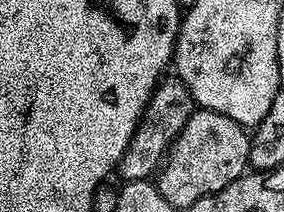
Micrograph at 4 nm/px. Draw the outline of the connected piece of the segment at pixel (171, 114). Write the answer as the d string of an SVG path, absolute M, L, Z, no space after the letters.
M165 75L155 85L154 91L151 93L150 101L143 109L142 119L138 123L138 127L134 131L133 139L130 140L129 147L126 148L117 166L118 176L122 176L124 182L144 181L156 174L160 168L164 157L167 156L171 149L171 144L177 139L177 135L185 127L185 123L189 123L189 119L197 112L197 106L193 95L189 91L189 87L185 87L185 83L177 75Z

